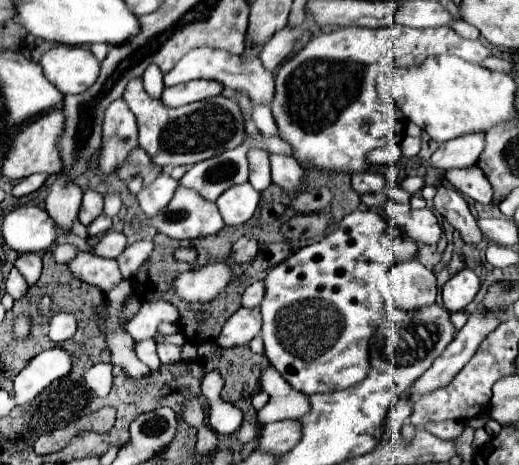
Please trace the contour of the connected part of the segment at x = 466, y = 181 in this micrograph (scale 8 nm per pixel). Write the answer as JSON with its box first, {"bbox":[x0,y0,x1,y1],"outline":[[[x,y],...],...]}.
{"bbox":[446,166,494,204],"outline":[[[470,166],[470,168],[460,168],[460,170],[448,170],[446,172],[446,180],[464,196],[468,196],[474,202],[480,204],[492,204],[494,196],[492,196],[492,186],[486,180],[484,172],[478,166]]]}

